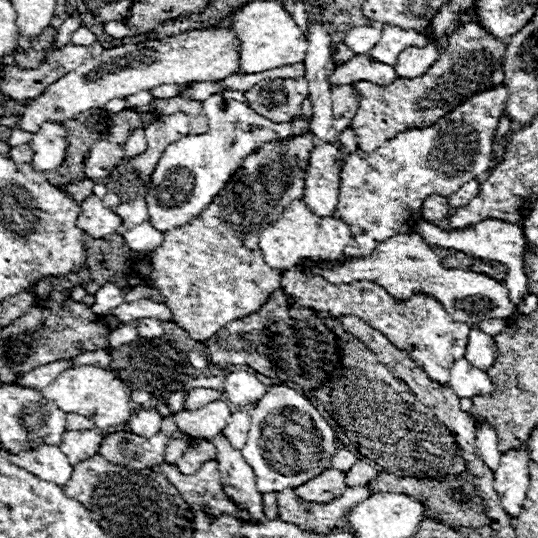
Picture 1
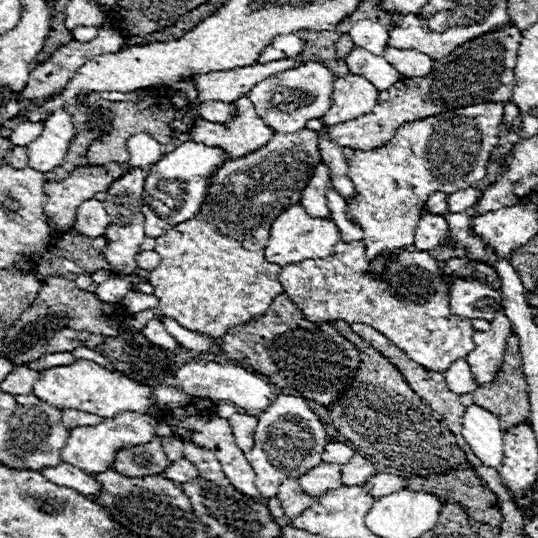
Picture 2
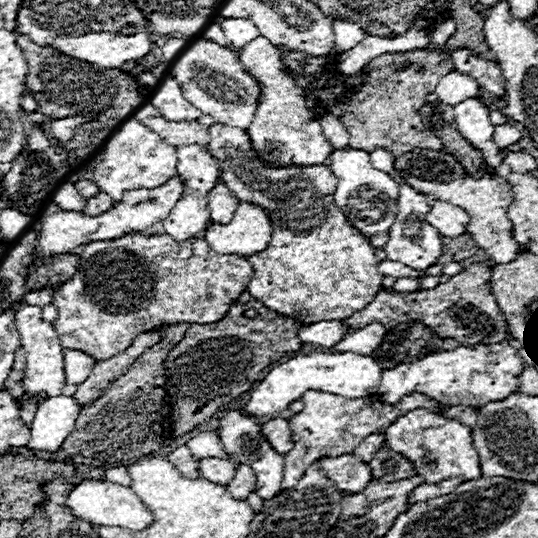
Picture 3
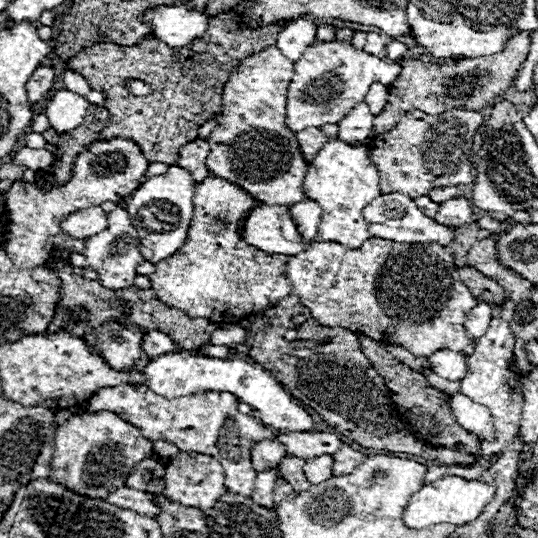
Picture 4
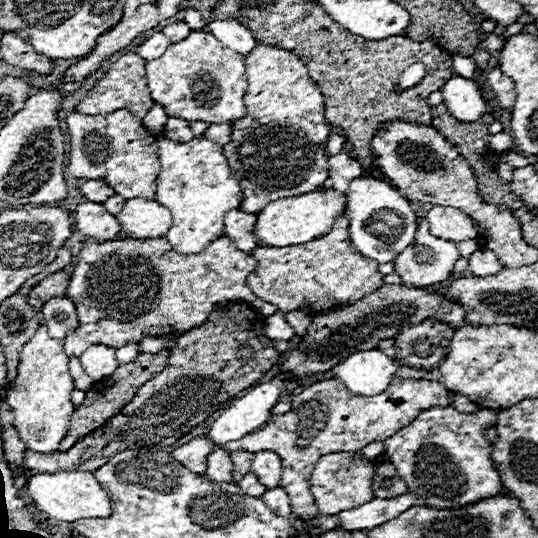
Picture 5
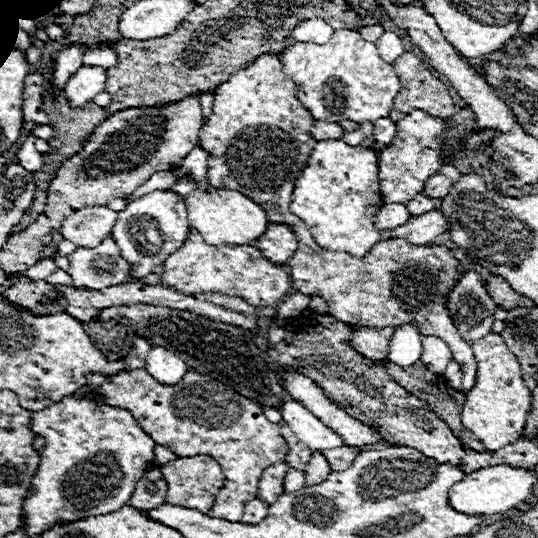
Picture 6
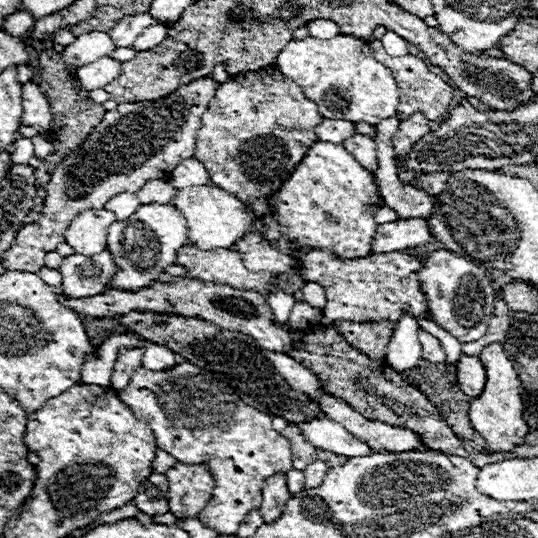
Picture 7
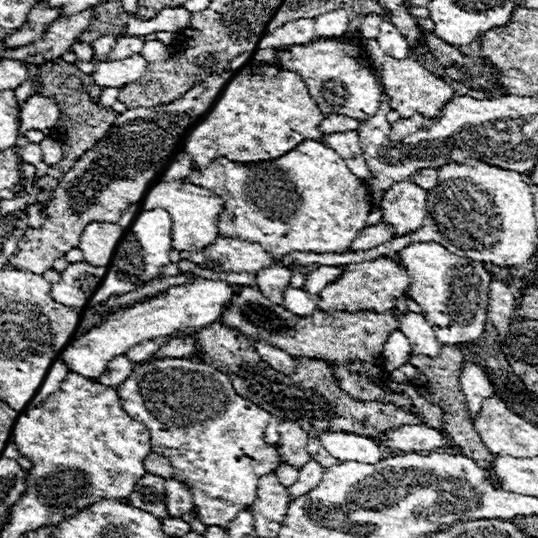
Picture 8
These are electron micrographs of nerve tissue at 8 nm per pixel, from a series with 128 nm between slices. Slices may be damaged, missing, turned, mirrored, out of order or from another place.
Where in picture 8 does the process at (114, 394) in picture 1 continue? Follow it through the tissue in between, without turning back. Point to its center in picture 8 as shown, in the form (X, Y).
(24, 348)

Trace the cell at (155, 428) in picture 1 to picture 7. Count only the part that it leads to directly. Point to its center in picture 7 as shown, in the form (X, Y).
(95, 457)

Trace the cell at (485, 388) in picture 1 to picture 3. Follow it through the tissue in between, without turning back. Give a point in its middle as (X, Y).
(78, 366)

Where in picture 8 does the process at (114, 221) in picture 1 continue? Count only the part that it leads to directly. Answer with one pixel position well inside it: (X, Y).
(101, 243)

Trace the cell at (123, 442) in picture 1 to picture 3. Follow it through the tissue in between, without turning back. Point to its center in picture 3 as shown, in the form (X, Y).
(387, 466)

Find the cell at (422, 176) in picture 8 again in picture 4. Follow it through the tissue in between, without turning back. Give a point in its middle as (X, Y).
(440, 194)

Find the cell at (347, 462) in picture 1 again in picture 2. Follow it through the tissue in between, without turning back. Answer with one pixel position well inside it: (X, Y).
(336, 452)

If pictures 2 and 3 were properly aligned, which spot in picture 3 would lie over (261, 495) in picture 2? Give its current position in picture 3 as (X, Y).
(273, 493)

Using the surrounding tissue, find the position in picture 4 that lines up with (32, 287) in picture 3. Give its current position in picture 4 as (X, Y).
(497, 294)

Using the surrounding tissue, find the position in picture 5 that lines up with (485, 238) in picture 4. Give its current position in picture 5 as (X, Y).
(52, 238)

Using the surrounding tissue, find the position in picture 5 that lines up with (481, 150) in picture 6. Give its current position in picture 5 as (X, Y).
(56, 150)

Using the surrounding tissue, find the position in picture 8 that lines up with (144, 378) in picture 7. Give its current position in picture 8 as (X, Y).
(137, 375)

